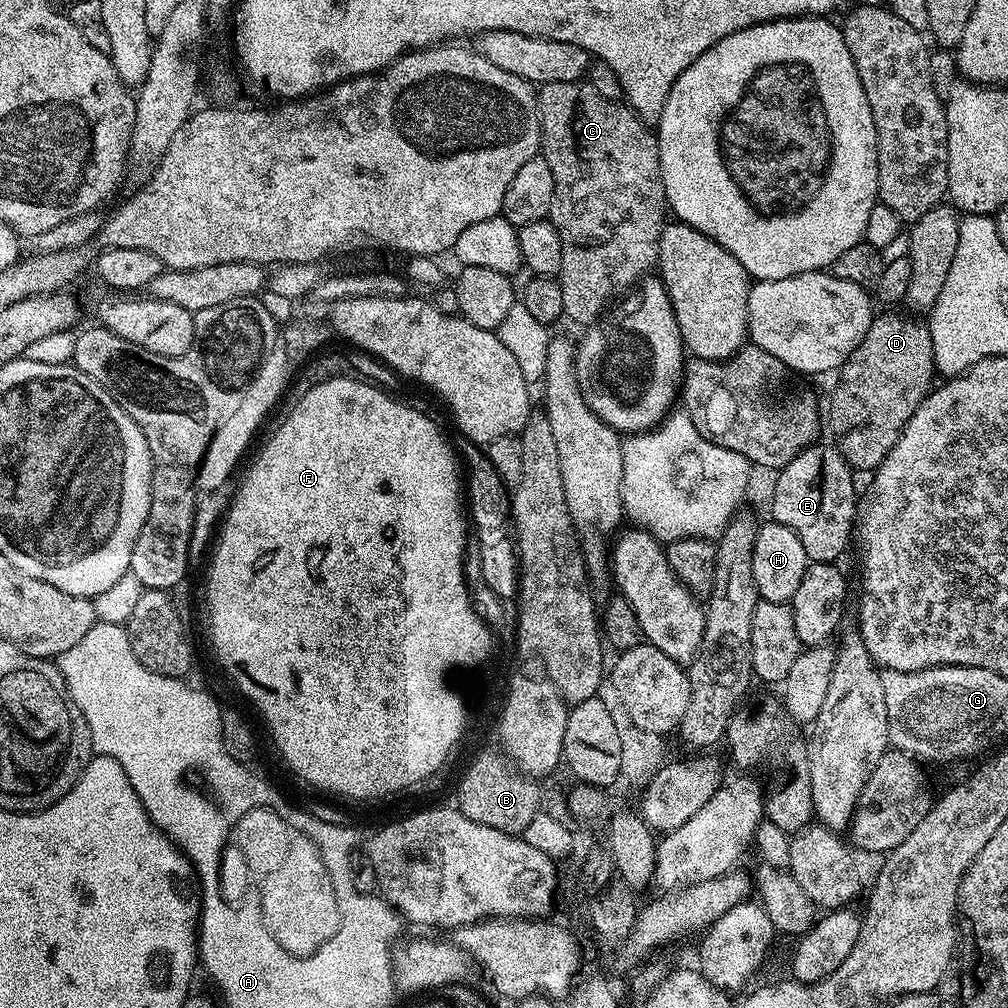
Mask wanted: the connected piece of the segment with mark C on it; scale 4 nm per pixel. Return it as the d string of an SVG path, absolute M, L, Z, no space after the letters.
M550 82L539 85L536 94L536 112L540 115L540 152L554 174L554 198L548 215L553 226L558 230L558 238L562 238L562 266L558 279L562 288L563 315L567 319L572 319L576 324L591 326L605 315L609 305L619 301L625 293L645 279L646 274L651 273L648 272L651 268L653 271L657 267L660 254L660 231L663 230L666 223L664 183L660 169L660 142L657 133L653 129L651 132L648 129L651 127L641 120L627 103L602 98L602 94L598 94L598 90L594 90L594 86L590 86L587 82Z

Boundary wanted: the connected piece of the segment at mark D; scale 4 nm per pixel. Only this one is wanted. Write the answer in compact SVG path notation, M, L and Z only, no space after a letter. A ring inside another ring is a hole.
M884 310L872 321L866 338L848 355L845 364L840 365L835 377L836 389L832 392L832 409L827 409L826 420L832 423L832 432L836 435L835 447L839 448L849 468L857 473L868 472L880 467L898 442L906 422L918 410L918 406L933 387L936 363L932 357L932 339L927 323L920 324L915 315L899 316L896 310Z

